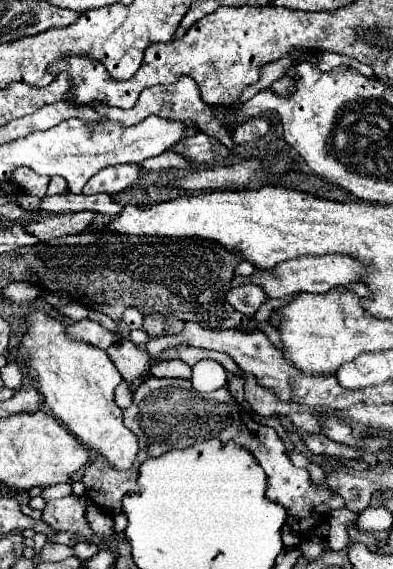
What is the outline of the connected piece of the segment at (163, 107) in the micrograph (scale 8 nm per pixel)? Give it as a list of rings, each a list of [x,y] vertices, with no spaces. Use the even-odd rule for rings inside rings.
[[[180,77],[180,81],[176,81],[174,85],[156,85],[156,87],[146,89],[146,91],[140,95],[138,103],[136,103],[132,109],[110,109],[108,105],[102,105],[102,103],[94,103],[92,107],[100,113],[100,121],[118,121],[118,123],[122,123],[122,125],[138,123],[138,121],[146,119],[148,115],[158,115],[158,117],[164,117],[164,119],[192,121],[192,123],[198,125],[201,131],[216,137],[216,139],[228,149],[232,150],[234,148],[231,132],[227,127],[221,125],[220,119],[214,115],[212,107],[206,105],[206,103],[198,97],[198,87],[194,85],[194,81],[192,81],[190,77]]]

